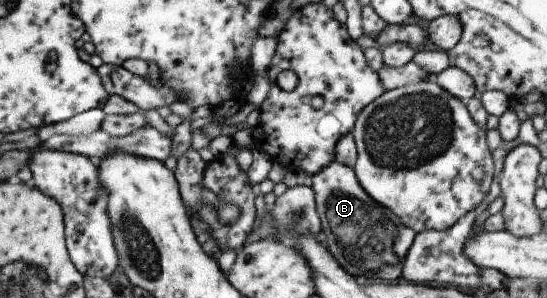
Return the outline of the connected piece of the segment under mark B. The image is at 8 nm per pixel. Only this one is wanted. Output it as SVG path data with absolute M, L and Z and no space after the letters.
M330 162L326 167L323 167L317 174L311 175L310 187L314 192L315 199L315 210L319 217L319 224L321 229L324 229L324 233L330 233L334 239L332 243L328 245L327 250L330 252L330 255L336 260L336 263L347 273L350 274L353 278L358 277L359 275L365 277L367 282L373 281L382 281L382 282L395 282L401 279L402 271L402 262L404 256L413 242L413 237L415 236L415 231L412 231L410 227L404 225L398 217L396 217L387 207L377 204L361 187L356 179L353 168L346 167L345 165L339 164L338 162Z

